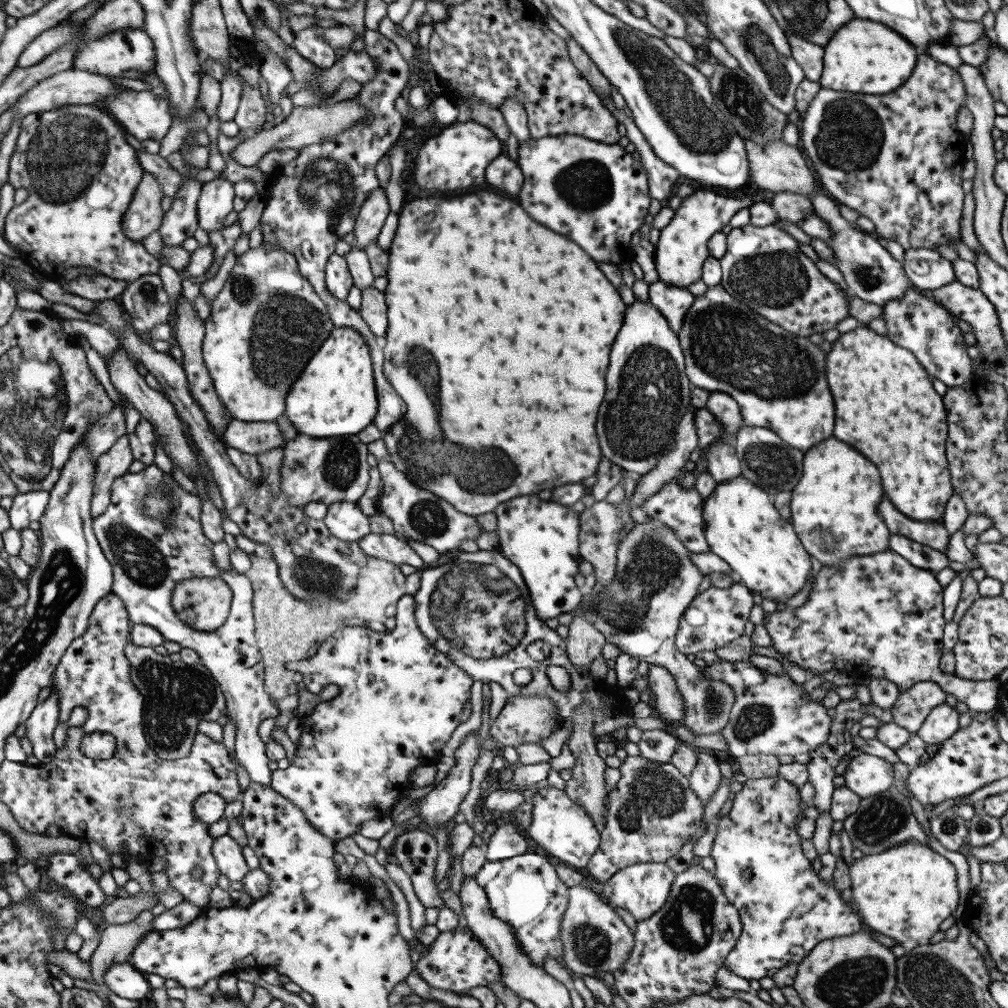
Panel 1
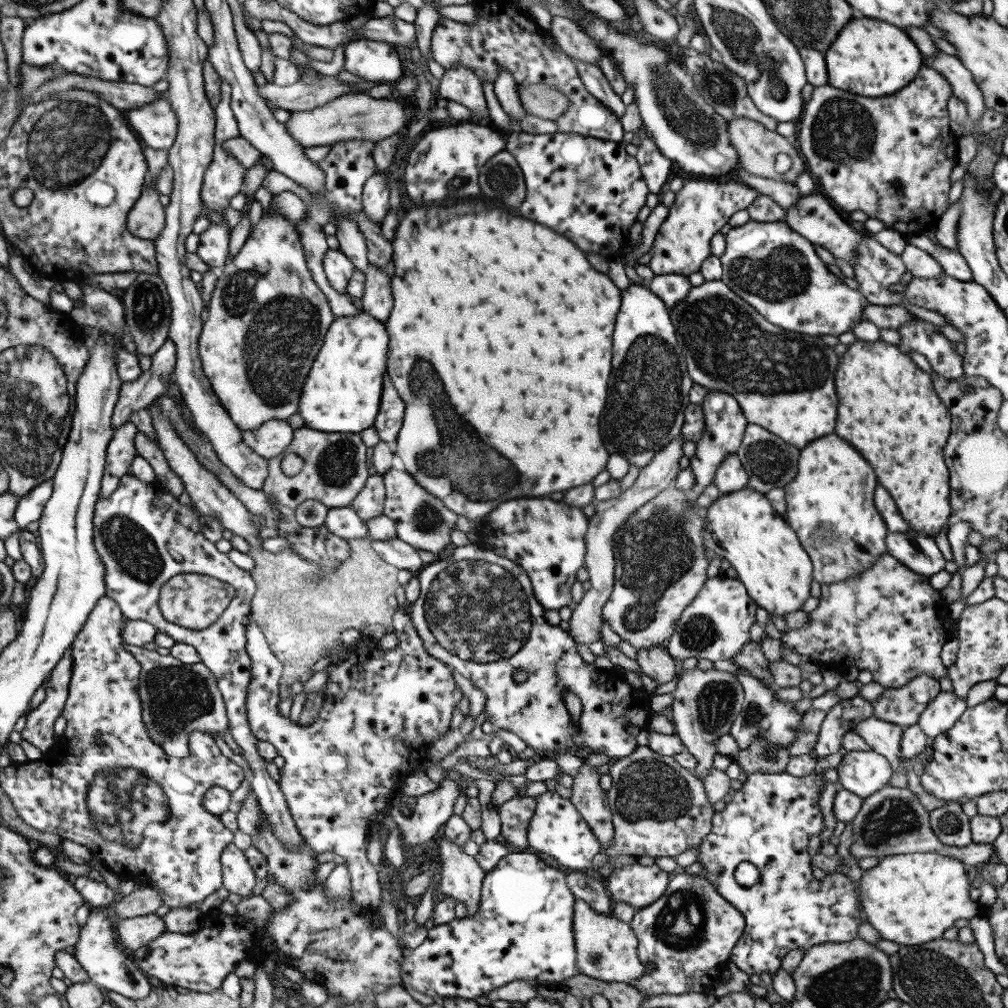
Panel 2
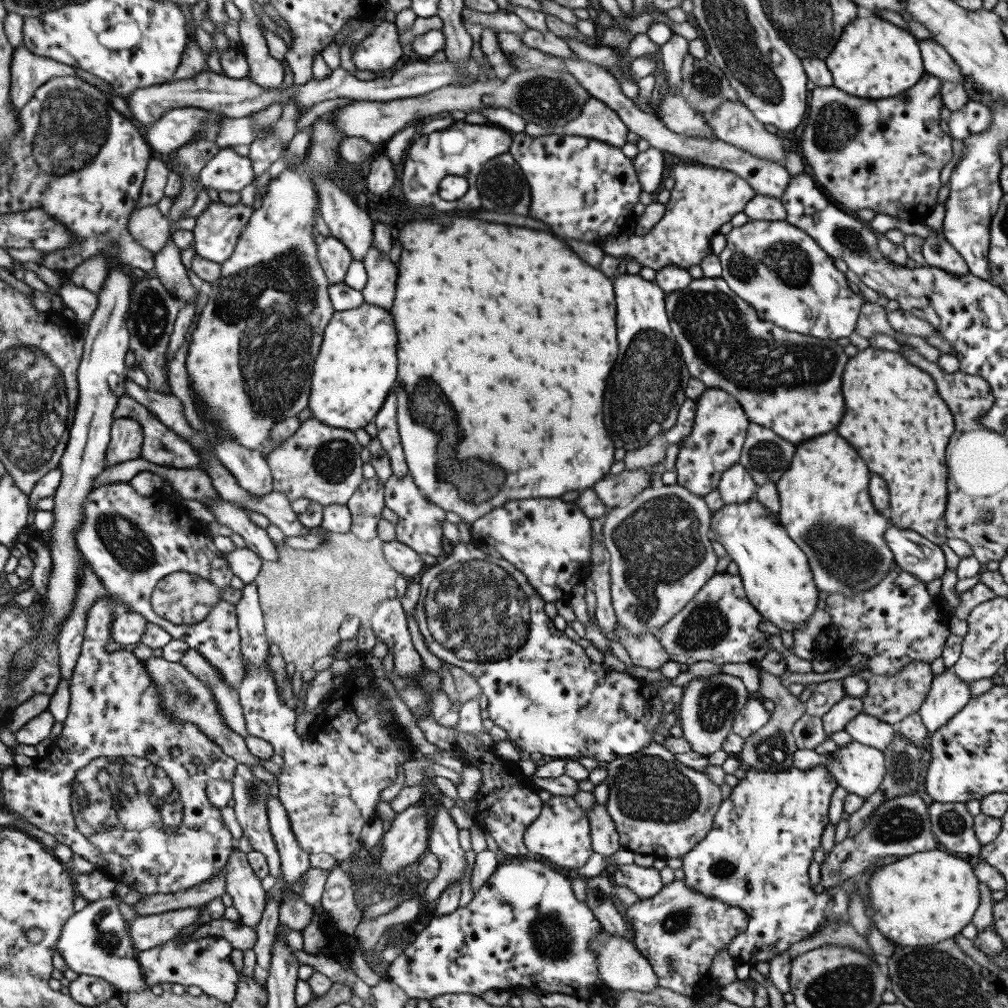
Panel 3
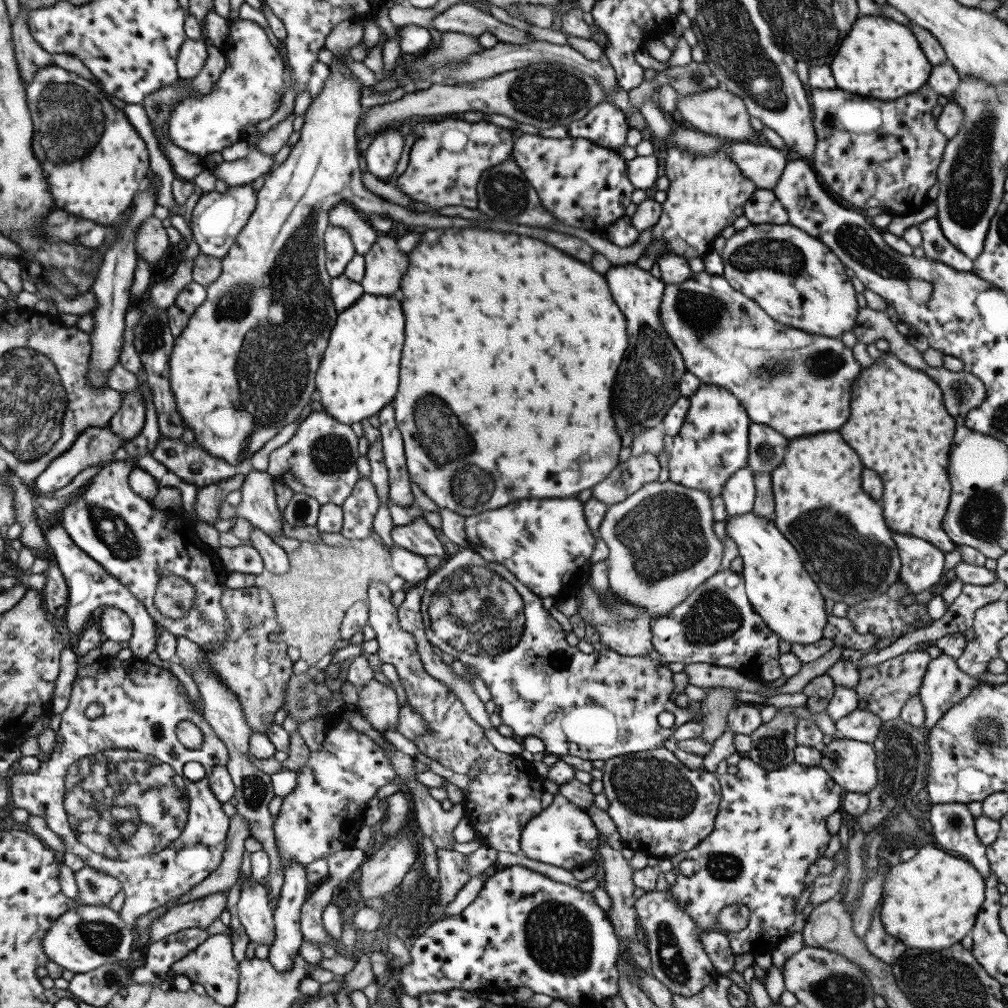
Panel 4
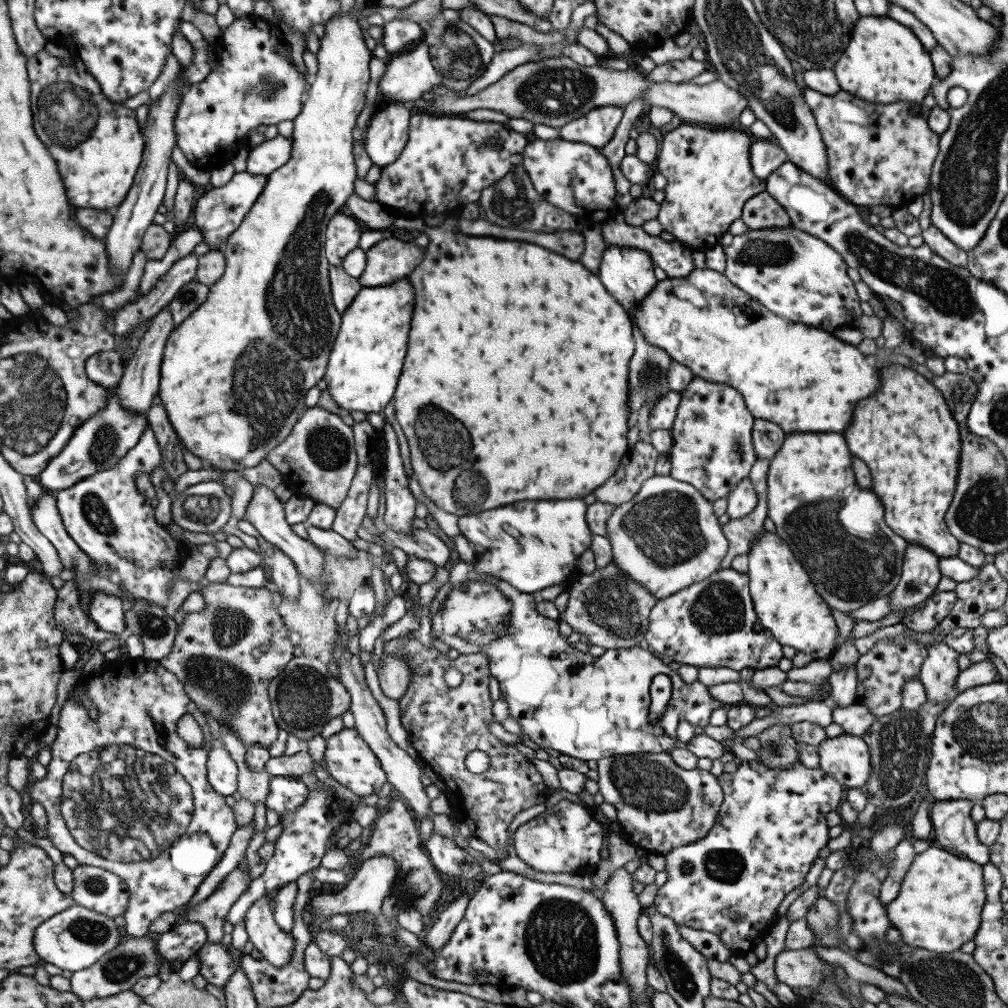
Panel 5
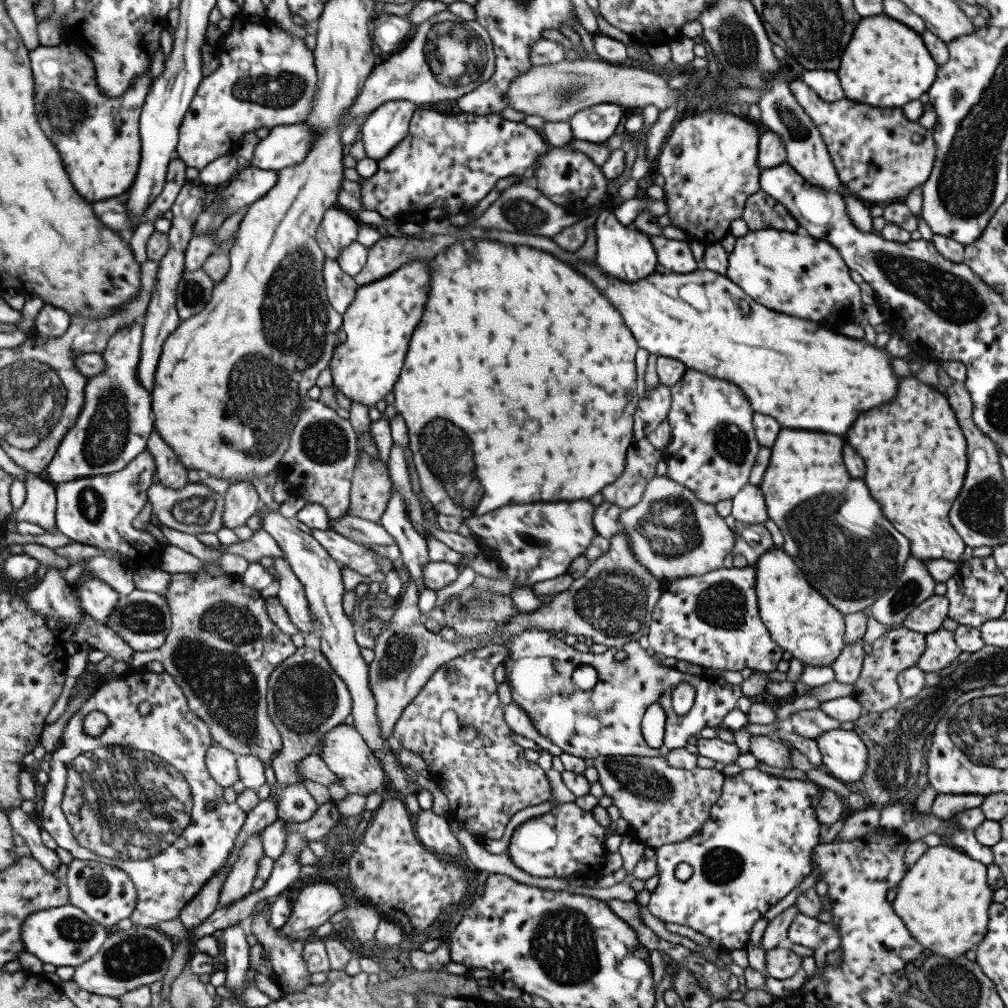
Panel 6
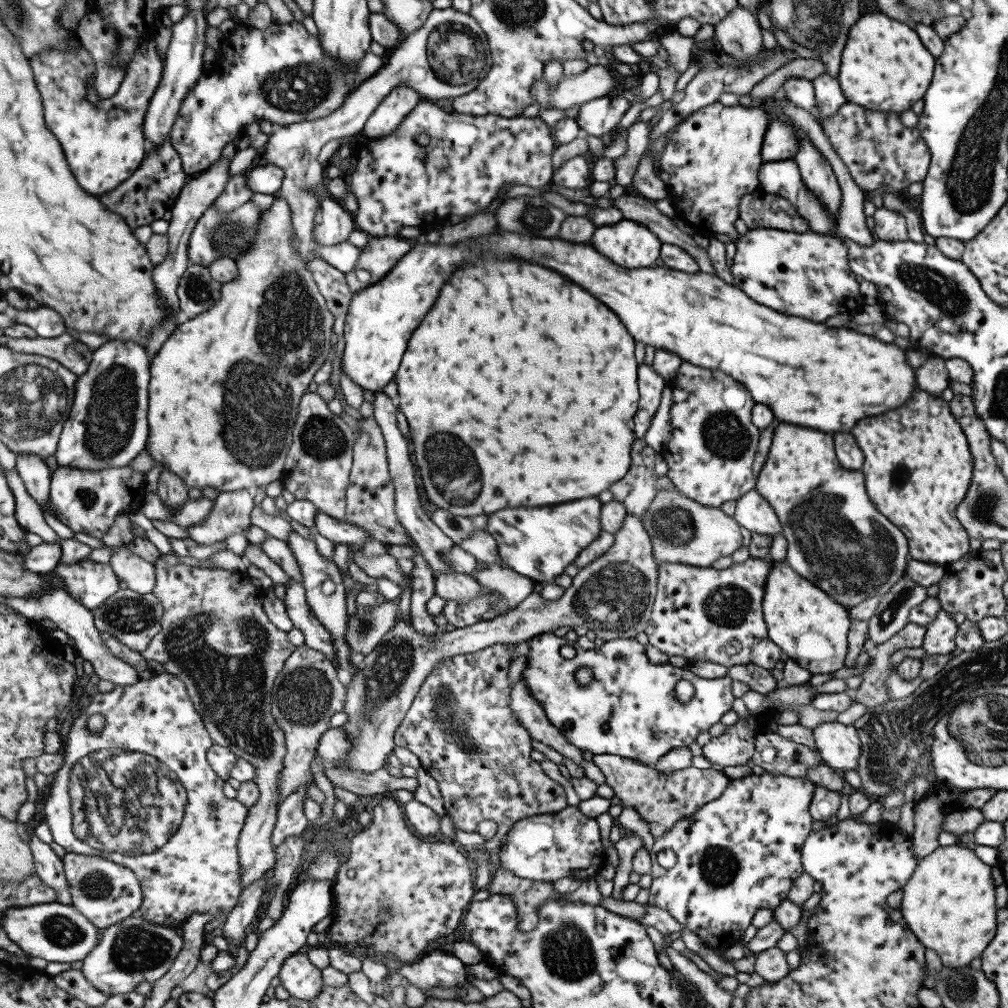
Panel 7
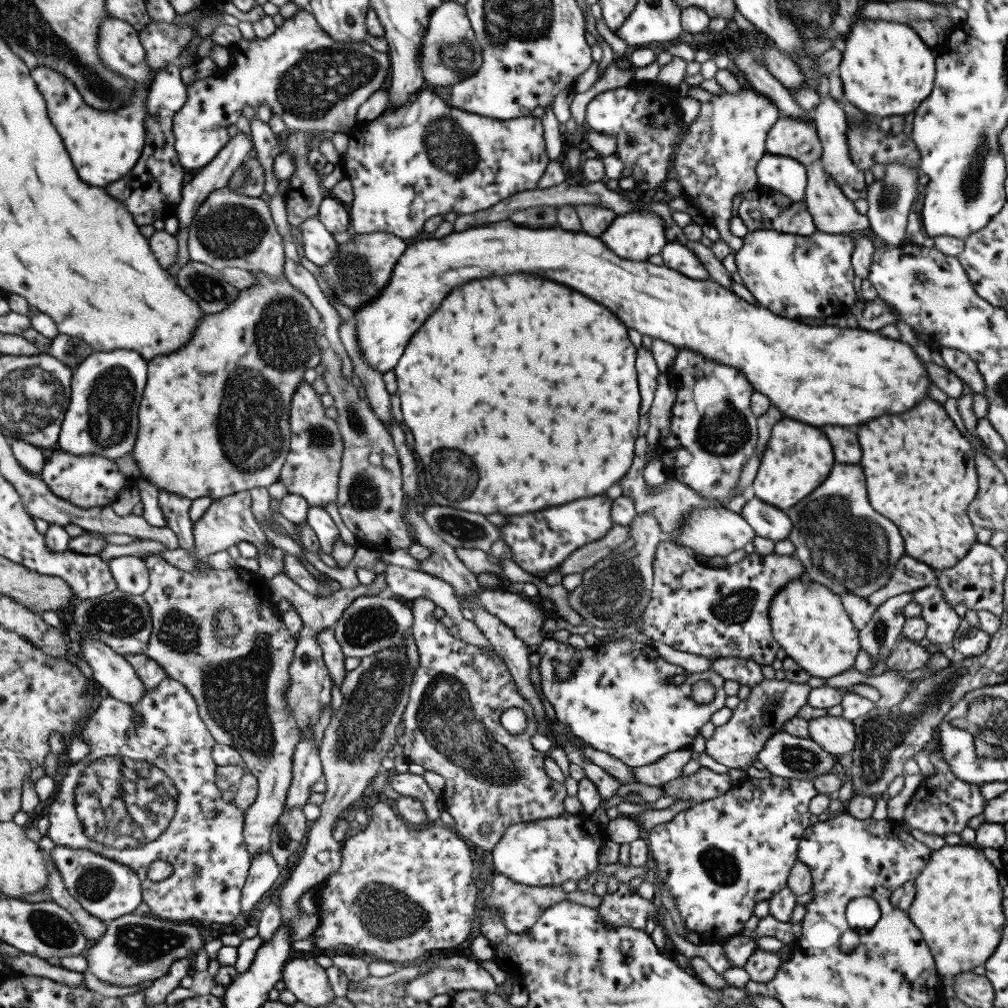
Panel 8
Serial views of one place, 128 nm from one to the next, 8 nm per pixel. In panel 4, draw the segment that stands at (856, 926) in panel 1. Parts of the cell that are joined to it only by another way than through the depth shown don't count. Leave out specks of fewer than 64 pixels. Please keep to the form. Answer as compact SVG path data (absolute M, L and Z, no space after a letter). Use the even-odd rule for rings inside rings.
M744 756L737 764L738 772L736 774L725 773L718 775L719 783L721 784L721 801L719 805L719 812L715 819L713 831L700 841L692 850L675 854L671 857L673 864L673 872L676 874L676 883L672 885L669 890L673 894L673 900L677 902L678 906L692 917L692 920L703 930L717 930L717 916L721 913L724 907L730 905L744 905L749 910L749 923L740 931L725 932L728 937L730 948L735 955L743 955L750 953L758 956L760 954L772 954L777 946L788 938L793 932L802 931L805 927L807 918L802 913L794 913L793 908L796 900L800 897L800 893L804 889L804 878L807 874L808 867L814 863L818 857L823 856L824 851L828 848L831 834L827 829L827 819L830 815L836 813L841 809L842 801L846 790L844 790L837 782L834 782L830 775L820 766L806 766L799 762L791 762L784 770L767 771L764 767L758 766L756 762ZM682 860L695 860L696 869L694 875L685 876L679 871L679 864Z

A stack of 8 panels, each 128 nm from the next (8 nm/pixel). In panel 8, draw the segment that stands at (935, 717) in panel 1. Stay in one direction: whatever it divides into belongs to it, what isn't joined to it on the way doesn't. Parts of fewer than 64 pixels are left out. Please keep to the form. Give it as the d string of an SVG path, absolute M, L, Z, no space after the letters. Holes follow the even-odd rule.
M932 584L911 593L913 600L922 607L921 616L927 622L926 638L943 648L950 646L961 618L954 606L946 602L944 591Z

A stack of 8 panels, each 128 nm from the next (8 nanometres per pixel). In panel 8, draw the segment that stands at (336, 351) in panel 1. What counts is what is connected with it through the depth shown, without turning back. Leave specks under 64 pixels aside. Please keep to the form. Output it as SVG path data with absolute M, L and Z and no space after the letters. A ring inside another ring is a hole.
M509 219L494 223L489 223L485 227L472 228L464 230L462 232L456 232L444 236L444 238L433 239L433 240L422 240L422 241L410 241L407 245L407 249L403 252L396 267L392 271L390 282L383 288L382 294L378 298L367 302L364 306L361 306L358 310L354 310L354 316L356 319L356 340L360 345L363 355L366 360L372 365L372 368L378 370L378 372L388 372L392 370L400 360L403 352L406 350L410 339L416 334L416 330L422 327L422 322L438 310L438 306L442 304L442 300L460 284L468 282L468 280L476 280L476 278L486 278L486 276L502 276L502 274L516 274L516 272L528 272L528 274L538 274L538 276L544 276L548 280L554 280L554 282L560 282L560 284L566 284L582 294L586 294L588 298L596 300L598 304L604 304L606 308L610 308L628 328L635 329L642 336L650 336L652 339L664 340L673 344L676 348L690 347L692 350L698 351L704 358L708 360L714 359L717 363L728 365L740 370L748 377L748 380L752 383L753 390L759 390L760 393L766 395L772 403L774 403L784 414L784 417L790 416L790 418L796 418L800 422L806 422L806 424L812 424L812 426L826 426L826 424L832 424L832 426L856 426L856 424L864 424L872 418L880 418L884 414L900 414L900 412L906 412L910 408L914 408L920 400L926 398L928 390L931 387L931 377L928 375L923 360L918 357L916 352L907 343L902 342L900 339L884 338L878 331L868 331L858 328L838 328L834 326L808 326L799 320L784 318L782 316L776 316L771 310L762 307L761 305L756 306L744 301L741 297L738 297L736 293L726 290L723 286L720 286L717 282L712 279L708 280L692 280L687 276L680 274L676 270L671 270L666 266L655 266L650 262L634 262L634 260L624 260L620 256L616 256L612 250L610 250L602 240L598 237L592 237L586 232L568 232L568 230L561 230L560 228L548 228L548 230L530 230L530 228L518 228L514 222Z

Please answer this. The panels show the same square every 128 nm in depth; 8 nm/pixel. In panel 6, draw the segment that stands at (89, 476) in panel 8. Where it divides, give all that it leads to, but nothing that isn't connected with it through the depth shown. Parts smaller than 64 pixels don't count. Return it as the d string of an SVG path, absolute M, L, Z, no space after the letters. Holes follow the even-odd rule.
M146 449L120 471L56 484L55 523L57 524L57 530L60 530L62 534L65 534L76 543L119 552L121 558L125 559L124 564L129 570L160 569L160 555L166 545L160 544L158 539L146 530L146 527L141 530L132 527L132 520L138 516L138 512L144 508L144 504L148 500L147 490L154 484L154 474L156 473L154 457Z

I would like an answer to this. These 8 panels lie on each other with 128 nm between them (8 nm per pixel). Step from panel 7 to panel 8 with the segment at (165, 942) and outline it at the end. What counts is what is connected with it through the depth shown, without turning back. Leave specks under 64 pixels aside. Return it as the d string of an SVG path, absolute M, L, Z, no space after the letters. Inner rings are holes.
M130 913L108 922L106 932L89 946L85 958L89 971L102 982L120 987L134 986L149 984L164 976L172 963L188 957L190 953L197 954L204 945L202 931L194 925L162 920L149 914Z

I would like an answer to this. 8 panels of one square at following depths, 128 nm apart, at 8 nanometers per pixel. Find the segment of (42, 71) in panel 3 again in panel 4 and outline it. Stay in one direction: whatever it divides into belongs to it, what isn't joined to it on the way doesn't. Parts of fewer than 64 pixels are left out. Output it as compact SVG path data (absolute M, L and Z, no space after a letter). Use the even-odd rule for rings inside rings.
M19 2L18 16L11 22L12 38L15 57L25 86L28 86L34 78L35 72L43 66L56 65L52 55L40 46L32 34L27 23L29 8Z

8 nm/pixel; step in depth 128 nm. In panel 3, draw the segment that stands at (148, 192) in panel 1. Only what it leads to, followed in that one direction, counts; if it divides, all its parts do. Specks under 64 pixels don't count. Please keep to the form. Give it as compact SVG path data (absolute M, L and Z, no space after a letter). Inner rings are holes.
M148 206L134 210L130 214L128 231L140 247L156 255L168 243L170 238L170 223L162 216L158 206Z

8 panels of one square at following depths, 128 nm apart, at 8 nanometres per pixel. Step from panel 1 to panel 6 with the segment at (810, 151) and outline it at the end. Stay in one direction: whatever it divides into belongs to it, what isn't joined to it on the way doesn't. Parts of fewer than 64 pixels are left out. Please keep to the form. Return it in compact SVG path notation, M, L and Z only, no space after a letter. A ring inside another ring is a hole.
M801 78L790 80L789 87L821 132L842 186L856 198L879 205L899 202L928 180L936 154L933 131L910 121L902 108L868 106L847 98L828 103Z

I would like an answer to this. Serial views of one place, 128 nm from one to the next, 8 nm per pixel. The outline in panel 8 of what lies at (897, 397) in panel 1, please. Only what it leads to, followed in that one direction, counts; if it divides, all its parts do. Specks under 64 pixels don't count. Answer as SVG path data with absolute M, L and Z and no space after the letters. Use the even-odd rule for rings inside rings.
M931 398L900 416L870 420L858 430L862 466L870 504L892 518L903 538L905 554L937 572L953 567L977 542L977 528L967 510L979 489L976 451L943 405Z

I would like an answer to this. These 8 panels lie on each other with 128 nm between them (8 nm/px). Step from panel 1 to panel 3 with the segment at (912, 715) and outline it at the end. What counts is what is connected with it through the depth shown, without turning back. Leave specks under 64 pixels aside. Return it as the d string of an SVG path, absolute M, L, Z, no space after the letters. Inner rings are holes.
M923 660L910 661L896 675L870 673L870 678L867 681L868 692L864 698L861 698L865 713L897 727L906 716L912 712L918 712L932 688L933 680L934 675L930 663Z

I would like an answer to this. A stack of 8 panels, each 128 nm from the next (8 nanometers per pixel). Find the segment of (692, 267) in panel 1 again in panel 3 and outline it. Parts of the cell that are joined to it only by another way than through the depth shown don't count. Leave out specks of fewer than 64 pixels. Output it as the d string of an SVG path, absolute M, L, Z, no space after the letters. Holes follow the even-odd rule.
M694 161L677 162L671 176L675 185L665 205L664 217L646 236L618 235L606 238L599 244L605 255L632 257L642 267L656 272L670 264L688 271L689 267L700 265L712 253L711 239L719 234L723 224L731 222L735 214L743 212L755 195L748 182L733 172Z

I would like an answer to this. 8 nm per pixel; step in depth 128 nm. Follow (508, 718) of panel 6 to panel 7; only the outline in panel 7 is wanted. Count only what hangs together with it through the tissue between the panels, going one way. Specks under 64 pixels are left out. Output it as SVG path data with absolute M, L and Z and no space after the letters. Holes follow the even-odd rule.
M520 679L510 692L510 708L512 714L516 716L515 722L520 722L520 726L526 729L533 741L556 750L562 757L577 762L584 767L585 777L595 782L597 785L605 783L604 773L590 760L582 758L583 752L570 744L558 729L546 718L546 712L538 700L532 698L532 693L528 690L526 682Z

